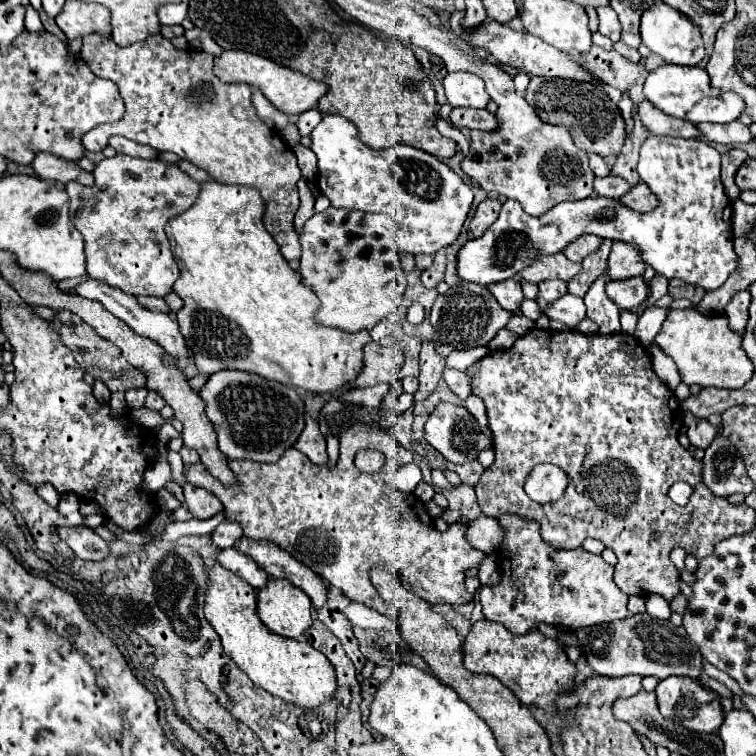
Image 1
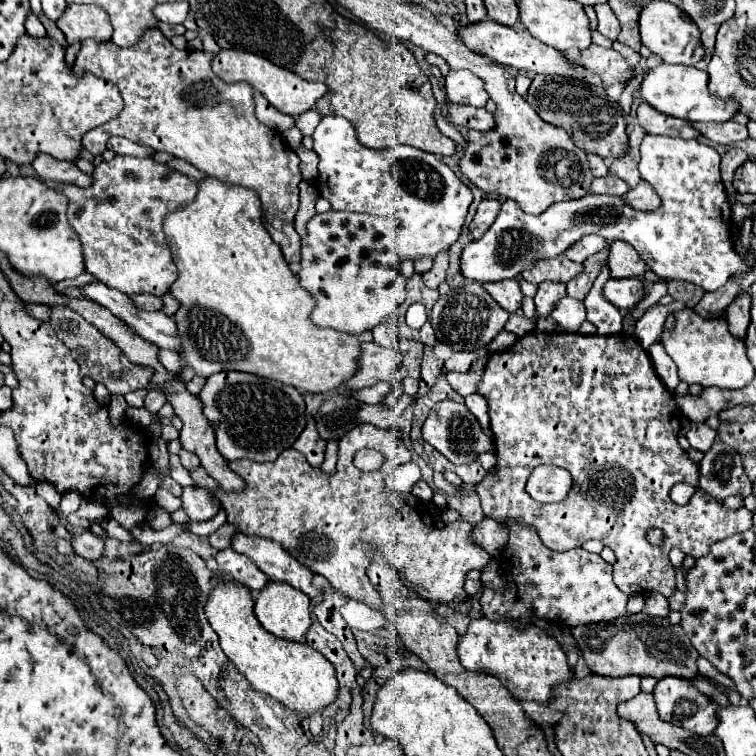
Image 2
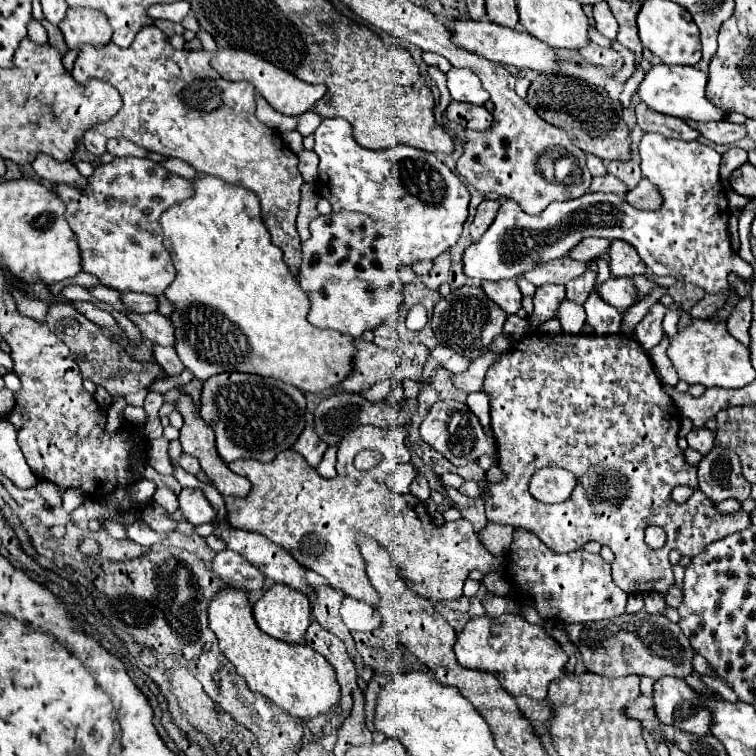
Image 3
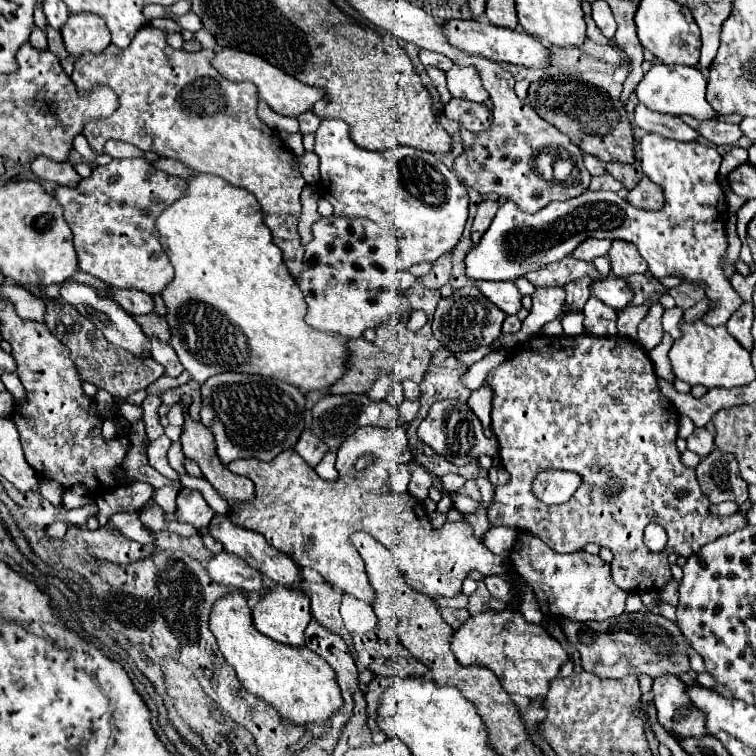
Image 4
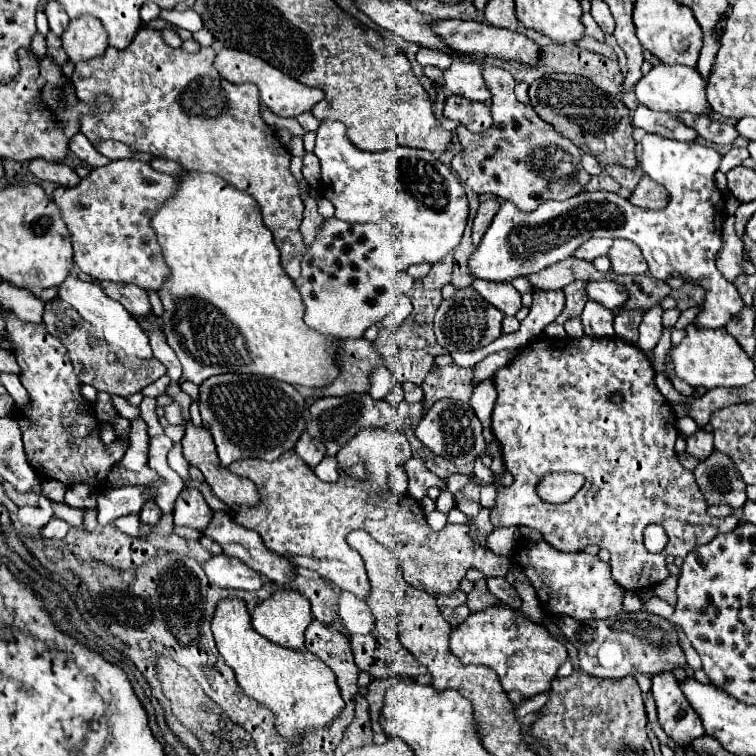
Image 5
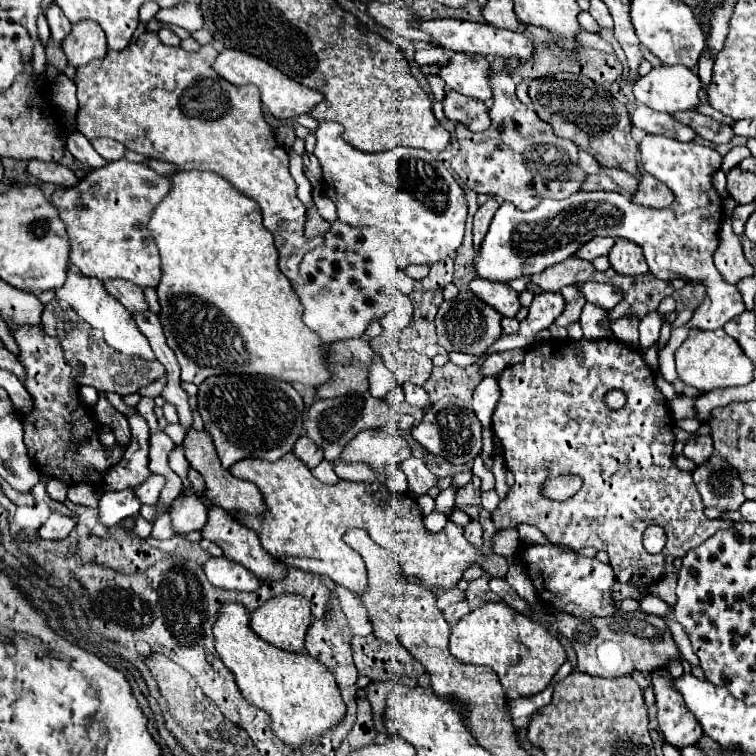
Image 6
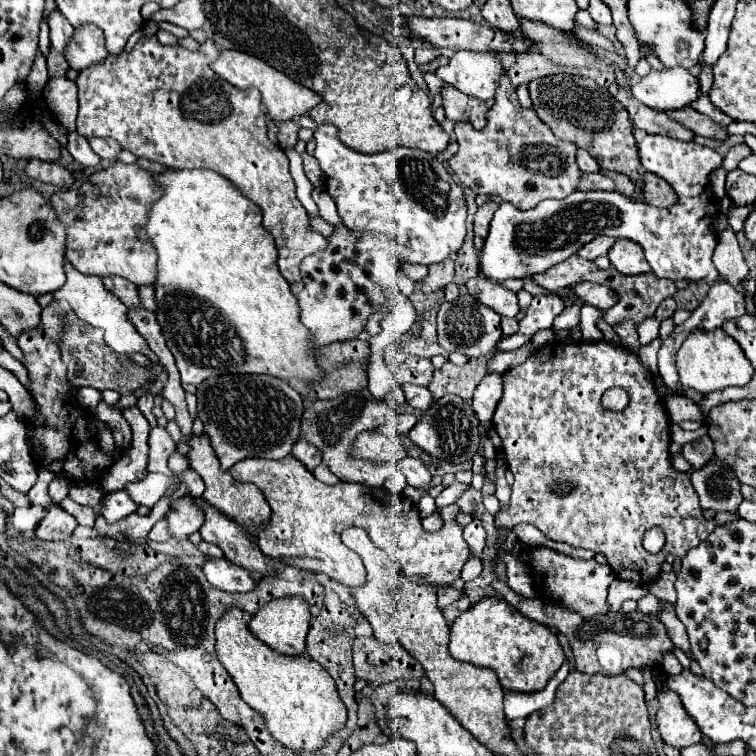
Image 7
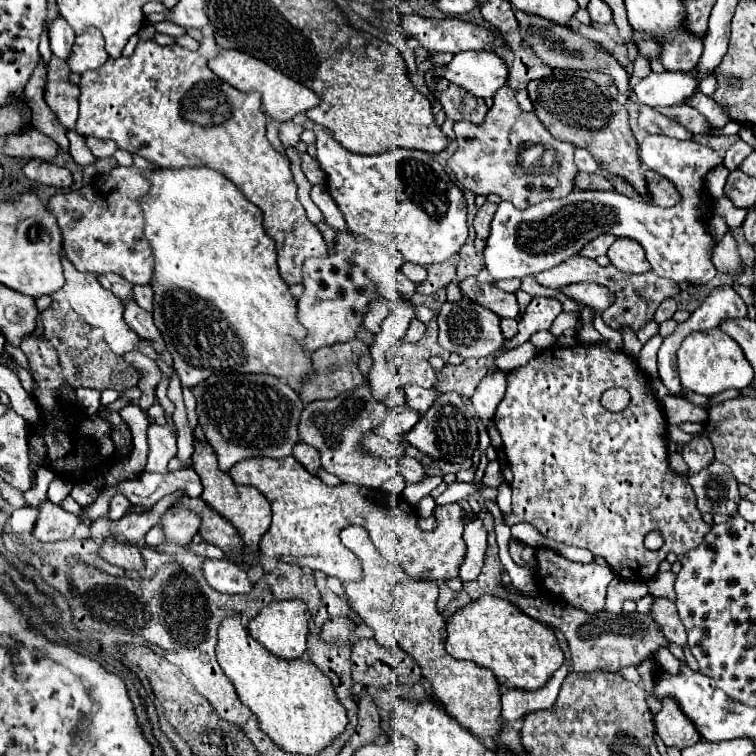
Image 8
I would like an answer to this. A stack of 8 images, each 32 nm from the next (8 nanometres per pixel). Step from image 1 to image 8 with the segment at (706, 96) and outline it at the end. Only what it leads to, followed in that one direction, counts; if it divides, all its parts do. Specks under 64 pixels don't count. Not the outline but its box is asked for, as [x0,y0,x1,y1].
[634,72,696,106]

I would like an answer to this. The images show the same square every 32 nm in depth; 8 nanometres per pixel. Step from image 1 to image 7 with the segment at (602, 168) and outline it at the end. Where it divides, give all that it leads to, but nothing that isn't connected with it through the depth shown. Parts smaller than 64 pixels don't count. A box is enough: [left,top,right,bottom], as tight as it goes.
[576,150,600,172]

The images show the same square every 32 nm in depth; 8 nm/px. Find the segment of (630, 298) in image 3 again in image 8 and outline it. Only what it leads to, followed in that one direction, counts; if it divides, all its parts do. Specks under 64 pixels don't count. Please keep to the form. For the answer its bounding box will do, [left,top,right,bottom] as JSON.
[560,282,614,312]

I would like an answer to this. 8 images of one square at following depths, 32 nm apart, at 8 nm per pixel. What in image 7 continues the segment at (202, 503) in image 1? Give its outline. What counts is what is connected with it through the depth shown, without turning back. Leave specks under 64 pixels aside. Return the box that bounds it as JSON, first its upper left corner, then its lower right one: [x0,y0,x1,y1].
[166,496,204,540]

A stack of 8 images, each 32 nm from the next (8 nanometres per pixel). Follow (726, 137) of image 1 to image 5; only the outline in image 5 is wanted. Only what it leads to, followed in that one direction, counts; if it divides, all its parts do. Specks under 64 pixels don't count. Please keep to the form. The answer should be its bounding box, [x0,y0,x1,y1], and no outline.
[678,112,738,144]

